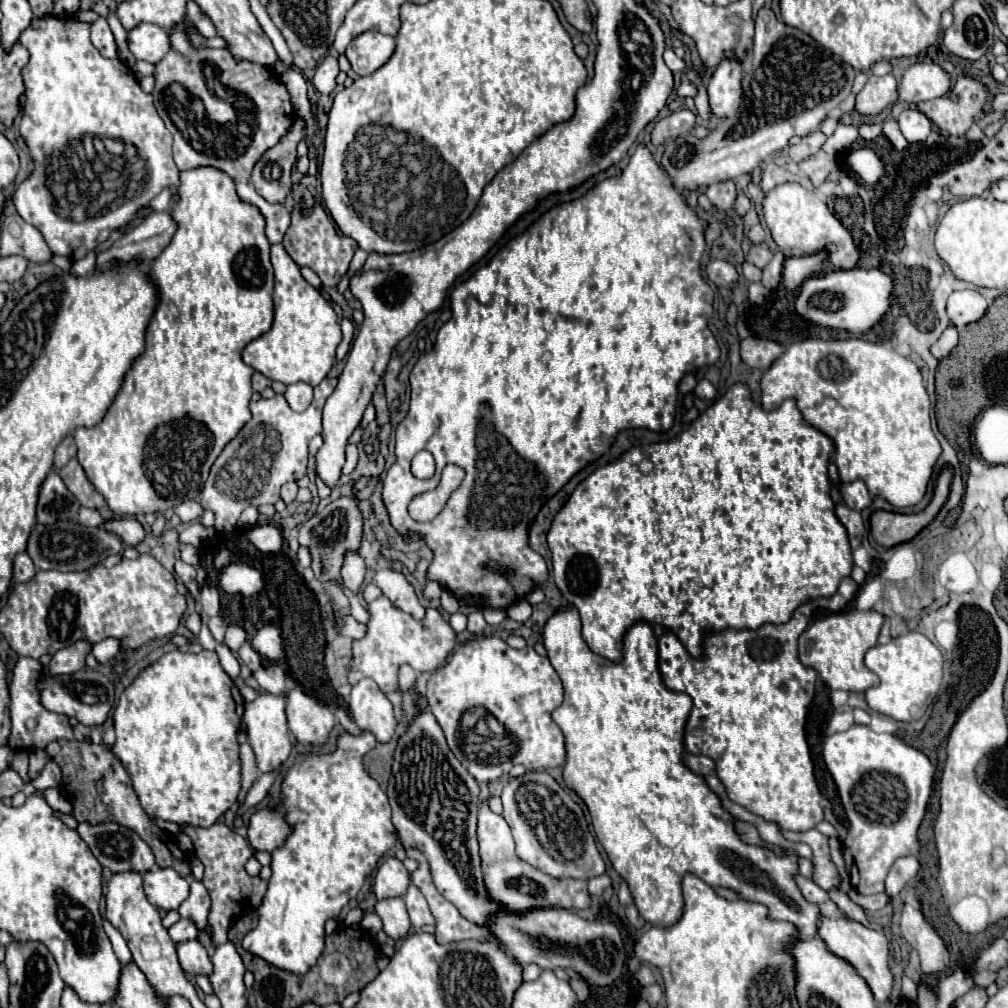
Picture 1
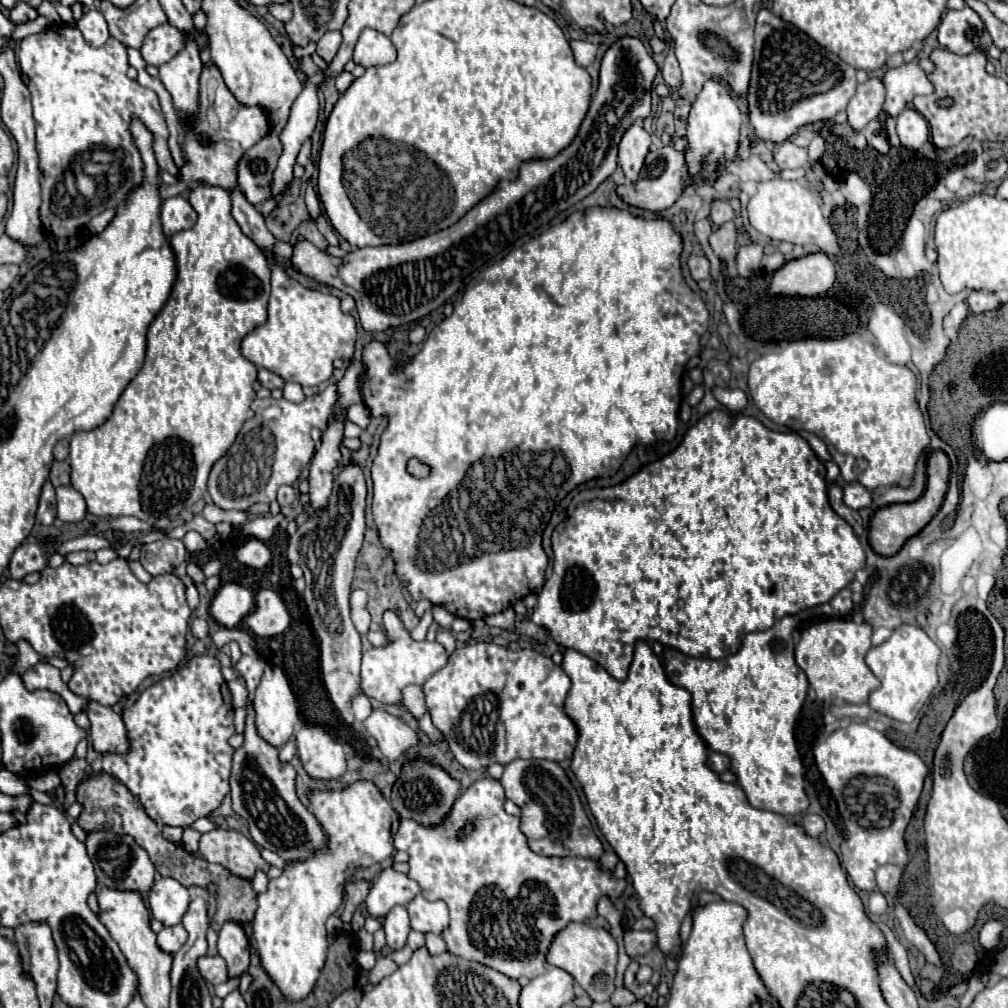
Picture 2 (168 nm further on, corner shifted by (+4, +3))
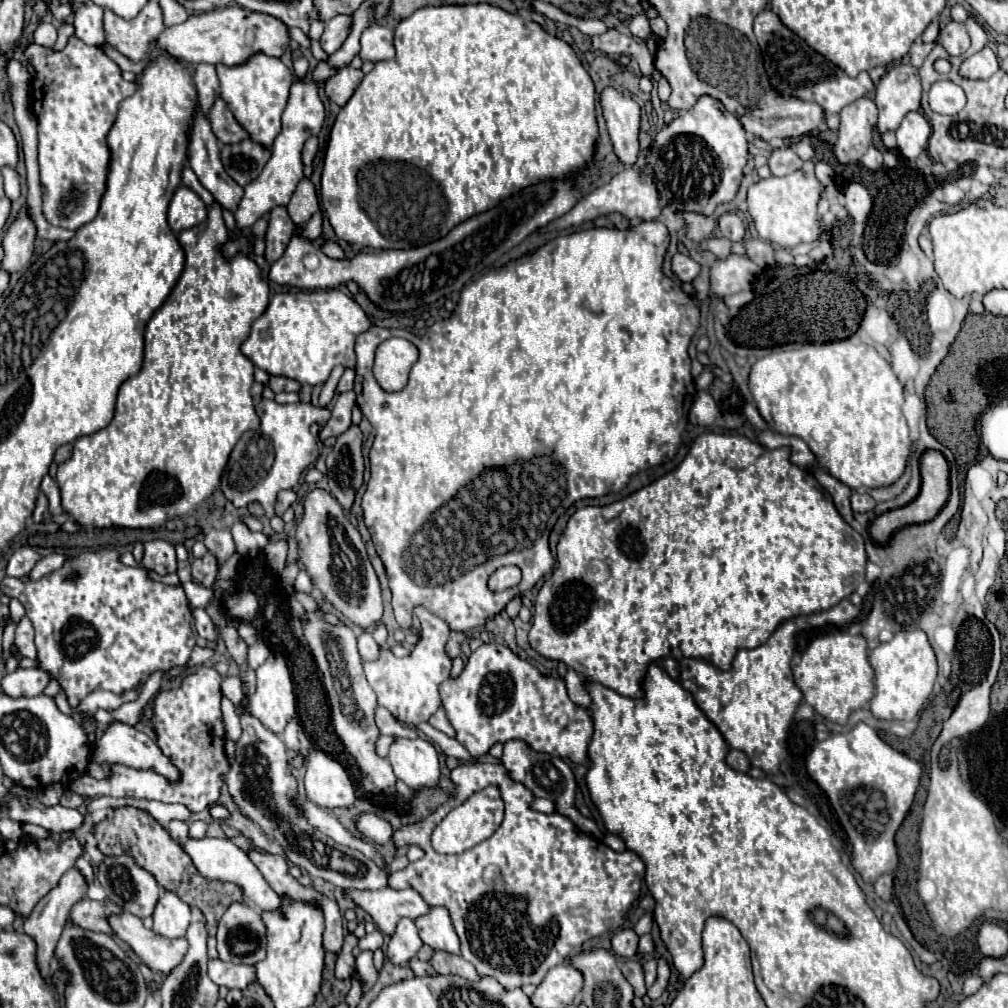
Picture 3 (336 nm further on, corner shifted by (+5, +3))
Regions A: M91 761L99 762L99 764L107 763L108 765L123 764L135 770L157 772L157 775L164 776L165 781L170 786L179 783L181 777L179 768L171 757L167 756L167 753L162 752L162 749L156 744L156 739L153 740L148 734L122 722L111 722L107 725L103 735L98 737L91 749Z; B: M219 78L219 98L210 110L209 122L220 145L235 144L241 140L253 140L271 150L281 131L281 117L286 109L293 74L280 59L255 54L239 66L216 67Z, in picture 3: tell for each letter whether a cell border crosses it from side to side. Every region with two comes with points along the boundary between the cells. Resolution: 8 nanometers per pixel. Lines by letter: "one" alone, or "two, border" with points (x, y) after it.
A: one
B: two, border (219, 98), (225, 103), (227, 109), (249, 138)

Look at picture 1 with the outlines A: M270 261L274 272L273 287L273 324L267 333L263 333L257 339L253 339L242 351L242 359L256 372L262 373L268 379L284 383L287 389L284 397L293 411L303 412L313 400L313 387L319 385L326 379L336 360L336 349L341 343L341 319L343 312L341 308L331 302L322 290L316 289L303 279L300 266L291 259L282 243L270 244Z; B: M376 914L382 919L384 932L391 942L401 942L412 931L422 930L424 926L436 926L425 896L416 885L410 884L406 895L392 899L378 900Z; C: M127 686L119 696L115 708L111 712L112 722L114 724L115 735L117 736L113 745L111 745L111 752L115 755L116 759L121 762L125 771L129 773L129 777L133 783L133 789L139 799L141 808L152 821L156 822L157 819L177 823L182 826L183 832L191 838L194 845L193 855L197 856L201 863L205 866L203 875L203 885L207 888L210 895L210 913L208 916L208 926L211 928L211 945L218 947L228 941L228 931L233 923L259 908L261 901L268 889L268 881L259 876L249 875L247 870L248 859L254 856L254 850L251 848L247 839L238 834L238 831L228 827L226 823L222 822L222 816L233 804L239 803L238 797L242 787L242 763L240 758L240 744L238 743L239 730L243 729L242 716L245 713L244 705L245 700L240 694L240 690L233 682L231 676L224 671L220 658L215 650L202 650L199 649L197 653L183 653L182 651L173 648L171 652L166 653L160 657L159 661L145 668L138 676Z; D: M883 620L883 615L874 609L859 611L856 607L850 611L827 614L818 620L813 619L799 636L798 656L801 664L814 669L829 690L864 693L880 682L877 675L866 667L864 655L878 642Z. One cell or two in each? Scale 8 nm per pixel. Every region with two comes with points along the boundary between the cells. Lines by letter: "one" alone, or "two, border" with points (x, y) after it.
A: two, border (287, 386), (293, 382), (300, 381), (308, 382), (313, 386)
B: two, border (403, 898), (408, 914), (413, 930)
C: two, border (221, 820), (206, 827), (182, 826)
D: one

